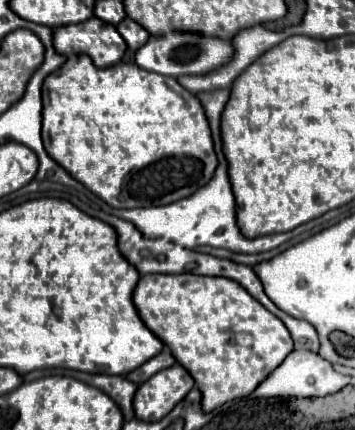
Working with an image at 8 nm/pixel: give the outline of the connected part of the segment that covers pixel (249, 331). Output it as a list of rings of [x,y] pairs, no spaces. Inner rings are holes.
[[[143,275],[133,291],[135,307],[143,323],[169,345],[177,361],[193,373],[197,387],[203,393],[203,409],[213,411],[215,407],[233,399],[253,393],[271,371],[275,371],[285,357],[293,351],[291,333],[283,321],[273,317],[259,301],[255,301],[237,281],[225,277],[207,275]]]

